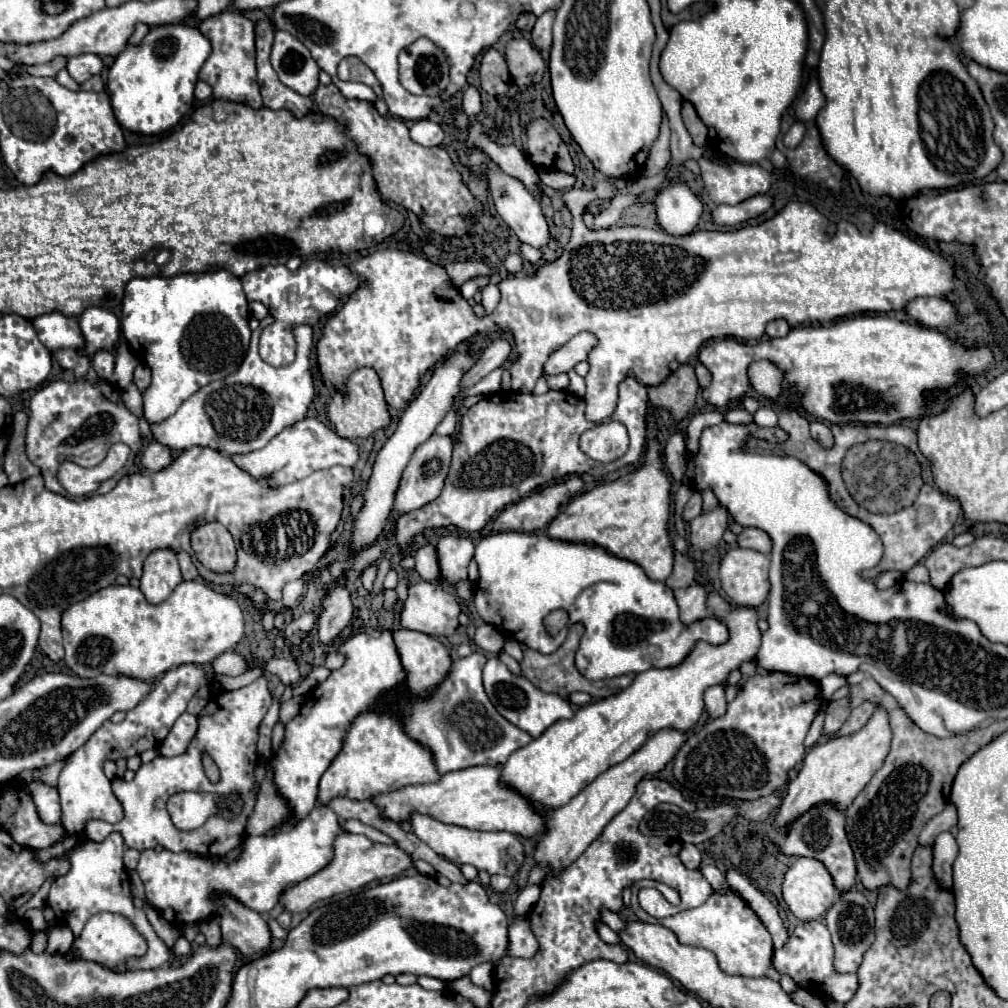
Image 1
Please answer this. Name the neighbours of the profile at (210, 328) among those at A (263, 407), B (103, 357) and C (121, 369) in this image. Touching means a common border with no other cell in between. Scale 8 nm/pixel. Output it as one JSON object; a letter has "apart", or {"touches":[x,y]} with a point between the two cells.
{"A":{"touches":[208,383]},"B":"apart","C":{"touches":[130,349]}}

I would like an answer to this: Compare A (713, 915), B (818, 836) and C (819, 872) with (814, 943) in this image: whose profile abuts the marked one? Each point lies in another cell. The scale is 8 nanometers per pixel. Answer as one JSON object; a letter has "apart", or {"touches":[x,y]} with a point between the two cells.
{"A":{"touches":[771,962]},"B":"apart","C":{"touches":[812,919]}}

